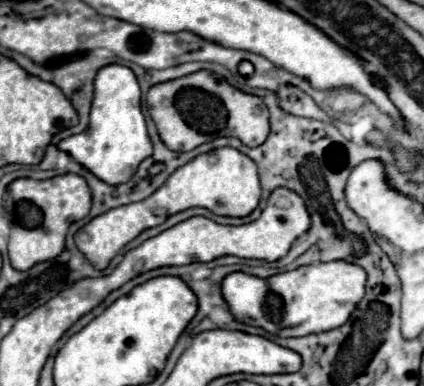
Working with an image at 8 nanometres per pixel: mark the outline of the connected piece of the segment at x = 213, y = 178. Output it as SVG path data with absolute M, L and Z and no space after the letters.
M220 147L194 157L192 161L176 169L168 177L168 181L148 199L116 207L108 213L94 217L74 235L74 241L76 247L88 257L88 261L92 261L92 265L102 271L128 241L138 237L144 229L164 223L168 215L174 215L190 207L204 207L216 215L246 217L258 207L258 201L260 181L256 163L234 147Z

